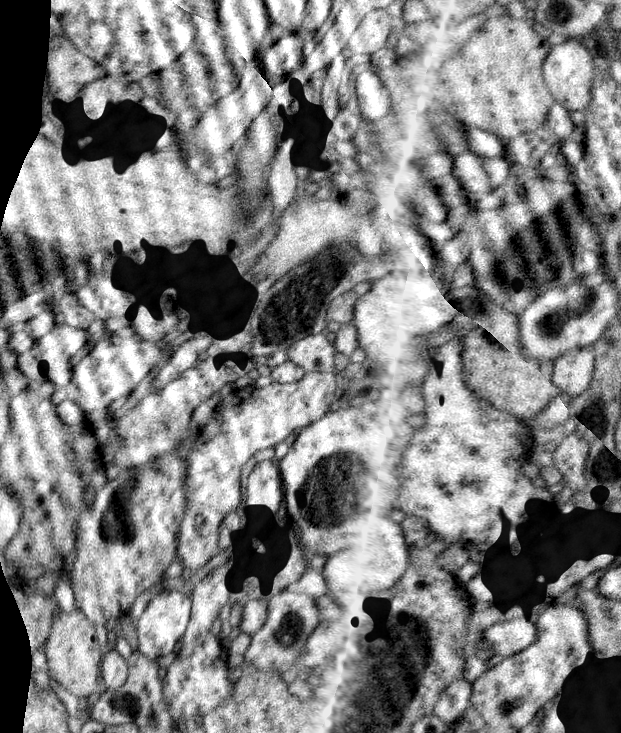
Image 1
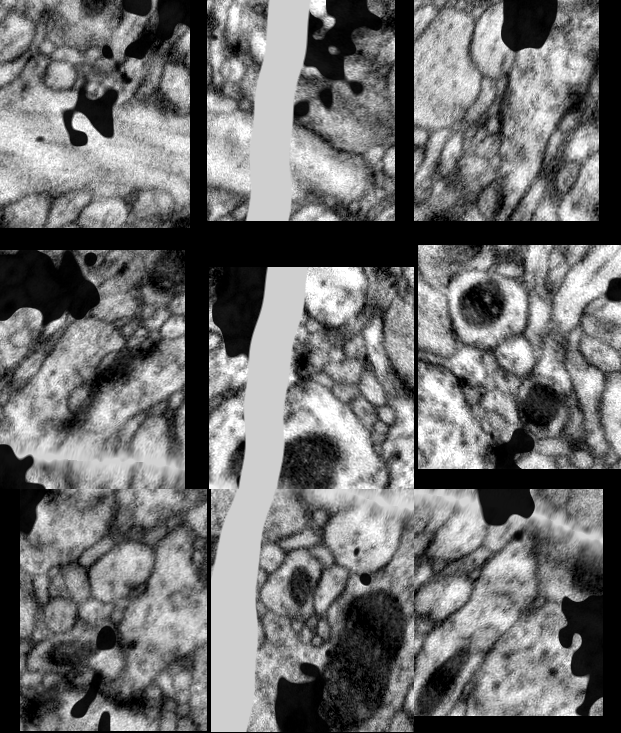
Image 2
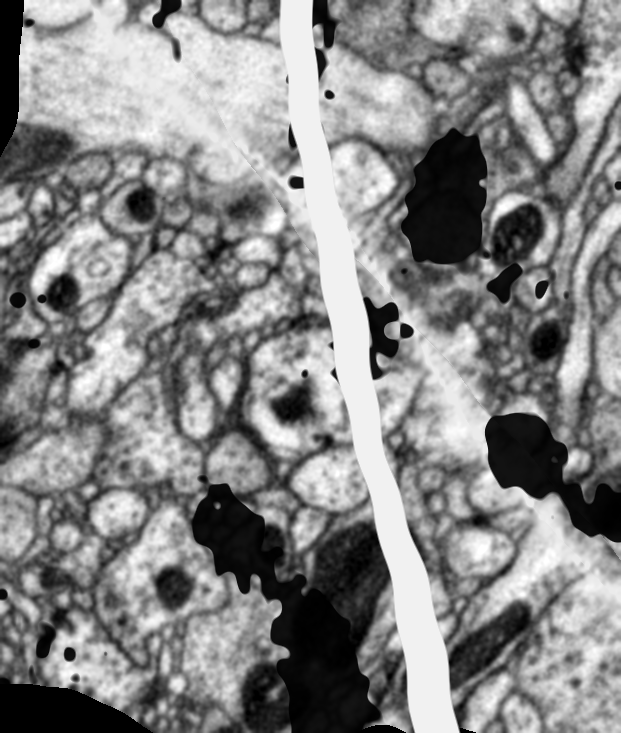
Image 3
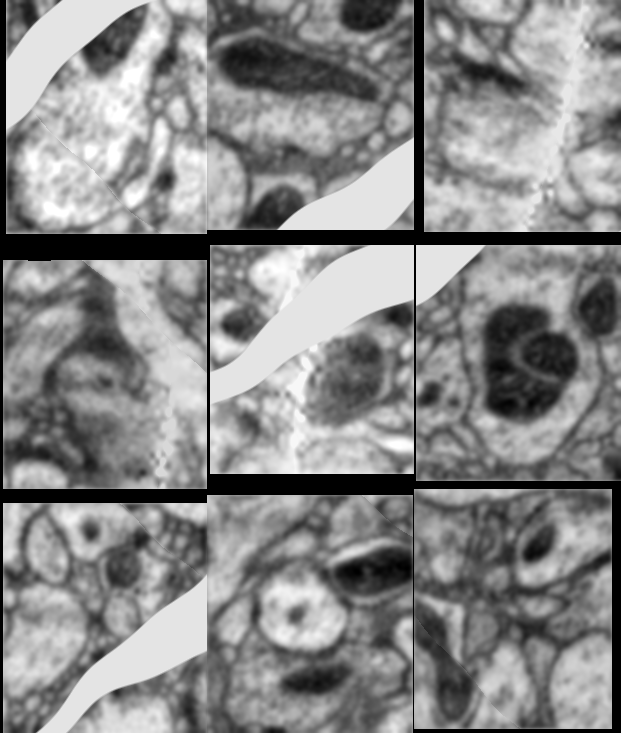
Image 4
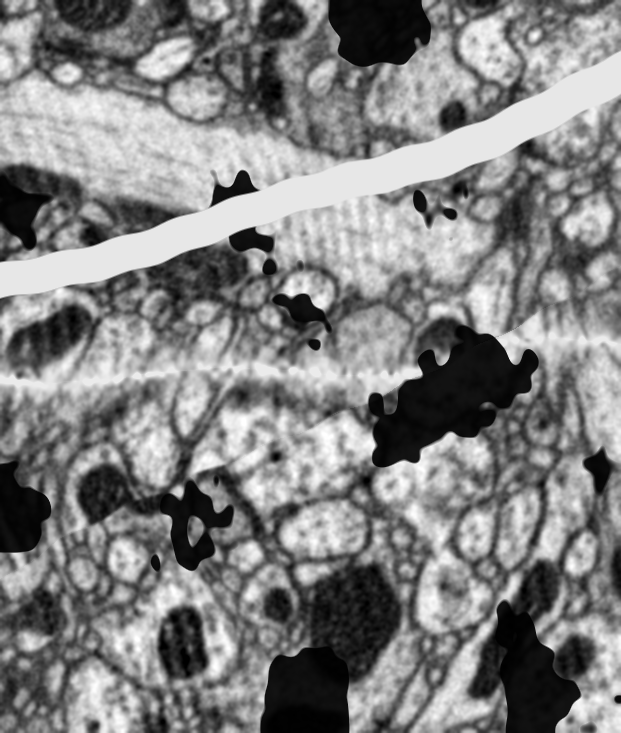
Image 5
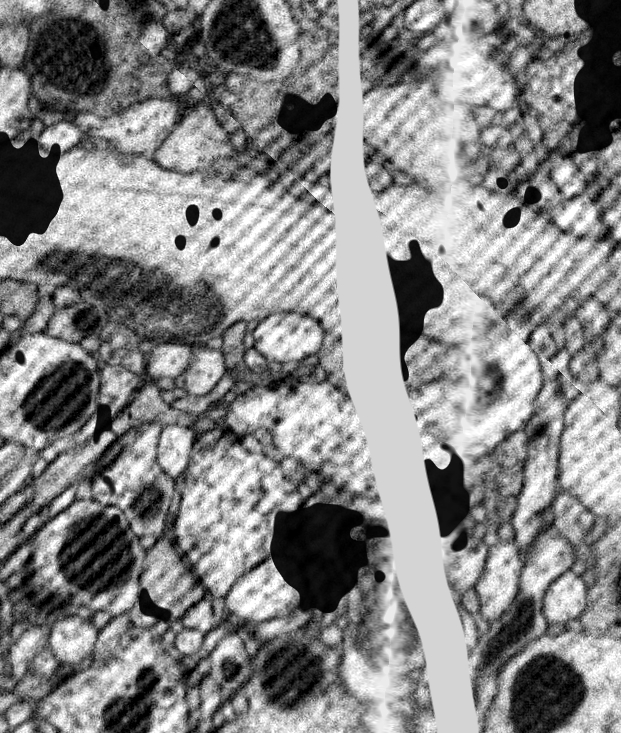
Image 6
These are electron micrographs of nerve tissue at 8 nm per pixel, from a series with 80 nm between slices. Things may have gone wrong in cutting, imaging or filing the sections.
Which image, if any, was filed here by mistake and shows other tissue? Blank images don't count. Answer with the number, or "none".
4

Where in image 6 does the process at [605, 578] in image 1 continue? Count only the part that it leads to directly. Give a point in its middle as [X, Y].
[564, 600]

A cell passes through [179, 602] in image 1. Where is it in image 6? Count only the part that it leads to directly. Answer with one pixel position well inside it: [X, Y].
[71, 639]

